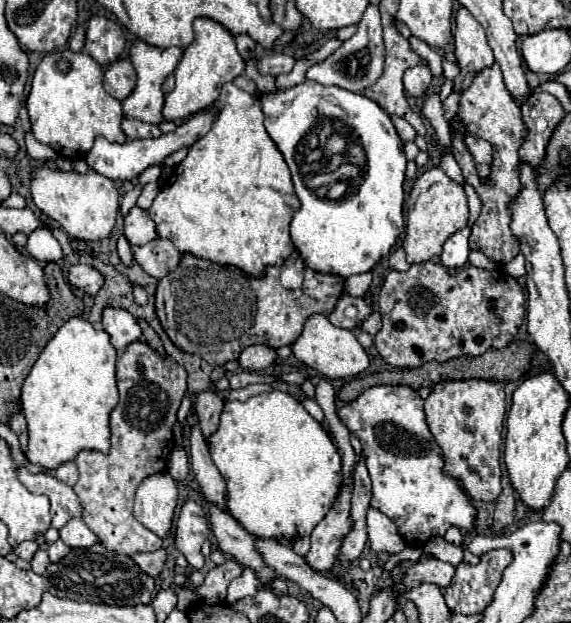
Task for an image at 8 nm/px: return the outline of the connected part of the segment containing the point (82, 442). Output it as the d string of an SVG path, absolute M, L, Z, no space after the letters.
M71 318L55 332L55 336L41 350L21 388L21 408L29 424L29 462L41 464L45 470L55 470L63 462L75 460L81 450L99 450L103 454L109 452L109 414L119 402L115 362L117 350L111 346L109 334L105 330L95 330L85 318Z

